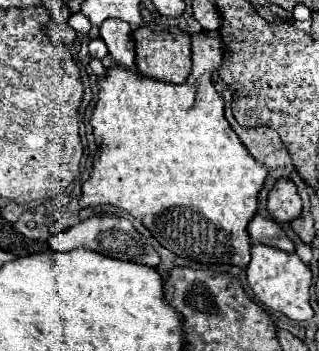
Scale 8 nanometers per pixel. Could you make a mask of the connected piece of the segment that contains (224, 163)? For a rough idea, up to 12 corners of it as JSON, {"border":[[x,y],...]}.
{"border":[[218,32],[182,84],[98,80],[80,208],[246,268],[268,170],[224,118]]}

